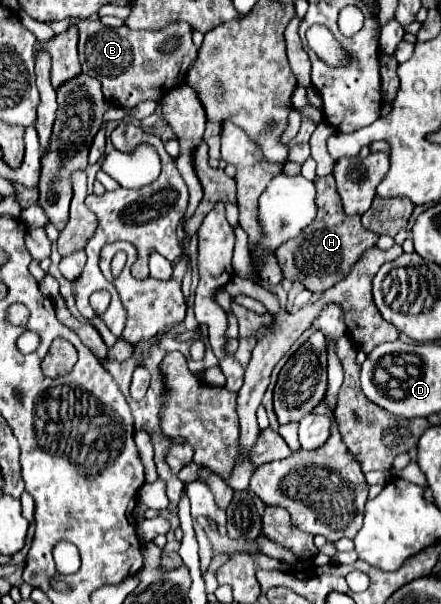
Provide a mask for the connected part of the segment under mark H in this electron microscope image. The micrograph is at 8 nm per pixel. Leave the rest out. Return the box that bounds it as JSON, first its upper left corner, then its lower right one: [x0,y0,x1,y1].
[276,176,378,294]

